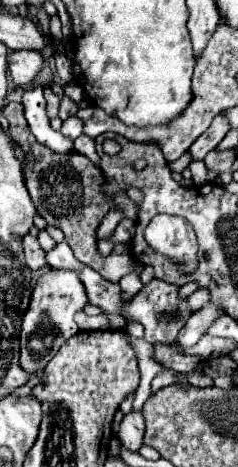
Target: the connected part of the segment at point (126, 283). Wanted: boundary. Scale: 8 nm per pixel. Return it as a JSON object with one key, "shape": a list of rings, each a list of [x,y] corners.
{"shape":[[[135,272],[123,276],[123,278],[119,280],[119,284],[121,284],[121,288],[123,288],[123,296],[125,296],[125,298],[135,296],[135,294],[143,288],[143,282],[141,282],[141,278],[139,278]]]}

